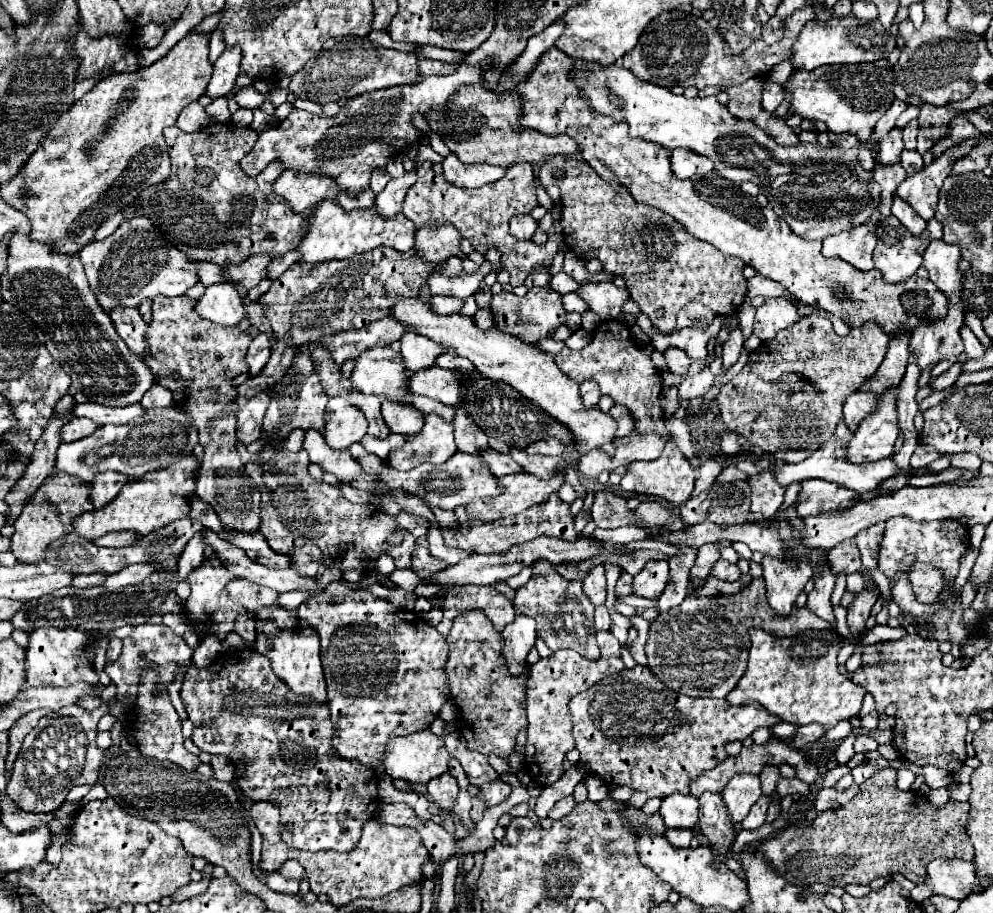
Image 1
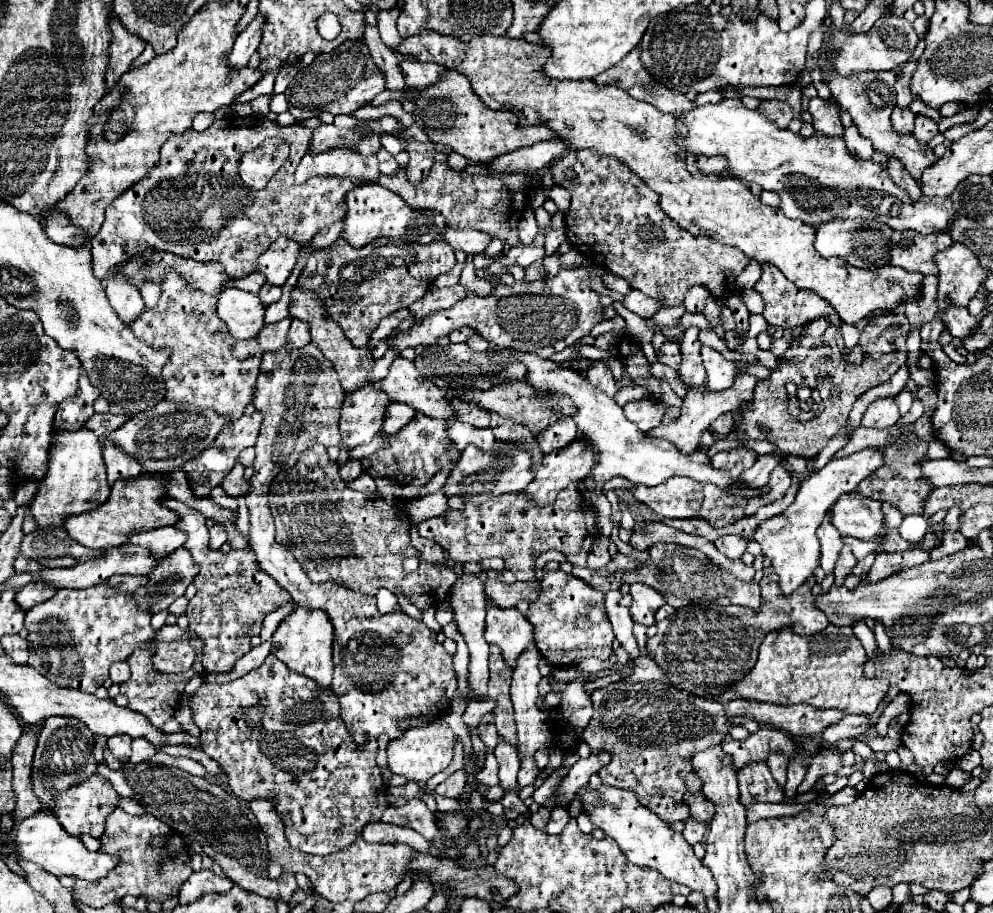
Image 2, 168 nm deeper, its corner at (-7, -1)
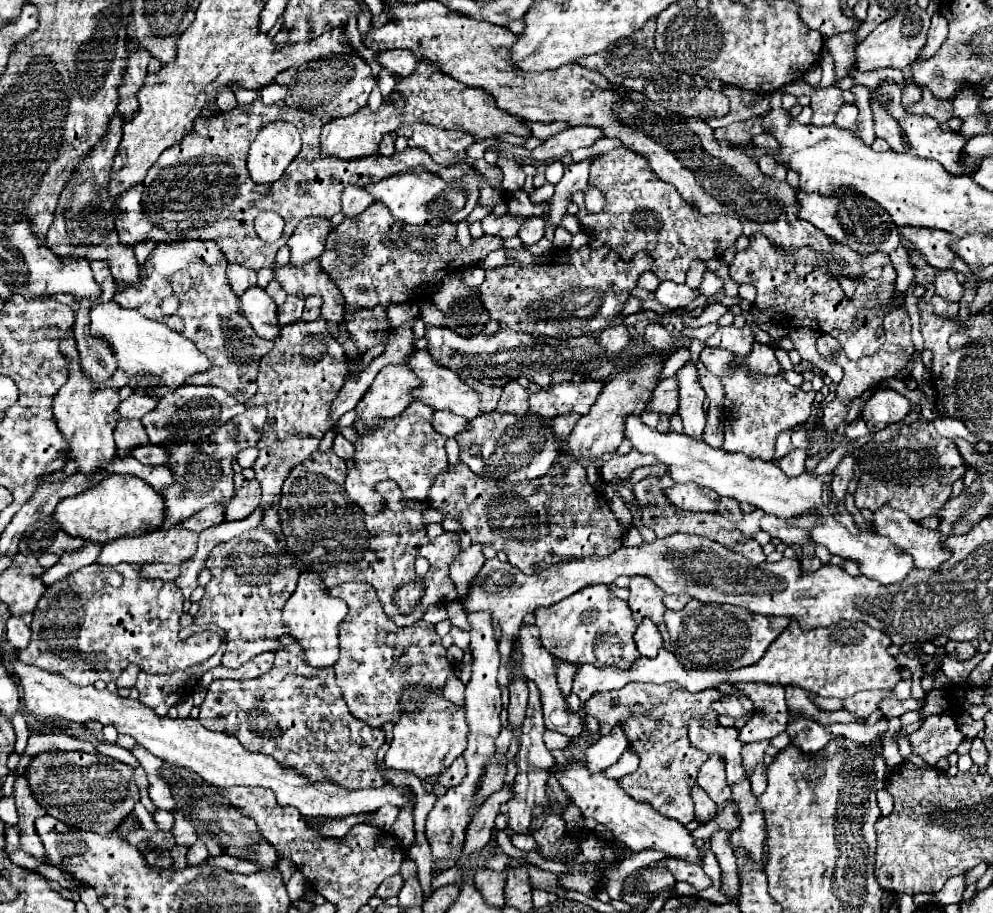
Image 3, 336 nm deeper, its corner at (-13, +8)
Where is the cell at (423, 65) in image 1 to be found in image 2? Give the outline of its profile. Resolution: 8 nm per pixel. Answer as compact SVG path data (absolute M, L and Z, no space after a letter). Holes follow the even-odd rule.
M402 59L400 69L404 75L406 87L410 87L410 89L424 89L424 87L436 83L442 77L442 73L446 71L438 63L420 63L420 61L412 61L412 59Z

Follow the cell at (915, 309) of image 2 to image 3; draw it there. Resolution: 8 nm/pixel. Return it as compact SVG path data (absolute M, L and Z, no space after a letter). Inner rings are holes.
M910 254L910 260L912 260L912 264L916 264L916 268L918 268L918 274L916 274L916 284L918 286L924 286L924 288L928 288L932 282L934 282L934 270L932 270L932 266L928 266L922 258L918 258L918 254Z

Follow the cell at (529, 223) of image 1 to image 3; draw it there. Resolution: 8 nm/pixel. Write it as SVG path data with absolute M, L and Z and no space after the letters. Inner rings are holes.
M528 216L524 220L524 224L520 226L518 236L524 246L536 244L544 236L544 218L542 216Z

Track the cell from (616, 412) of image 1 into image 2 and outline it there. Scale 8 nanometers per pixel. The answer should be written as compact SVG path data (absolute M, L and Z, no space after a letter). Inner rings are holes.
M656 397L640 399L640 401L632 401L632 403L624 405L626 419L636 423L638 429L644 433L648 433L650 429L660 425L664 411L666 411L666 405L662 401L658 401Z

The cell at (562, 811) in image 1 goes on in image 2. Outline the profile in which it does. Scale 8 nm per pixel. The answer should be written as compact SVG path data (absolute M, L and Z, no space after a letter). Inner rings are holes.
M556 807L556 809L552 811L552 817L550 817L548 825L544 827L544 831L546 831L546 833L550 833L550 835L560 833L560 831L566 827L566 823L568 823L568 821L570 821L568 811L566 811L564 807Z

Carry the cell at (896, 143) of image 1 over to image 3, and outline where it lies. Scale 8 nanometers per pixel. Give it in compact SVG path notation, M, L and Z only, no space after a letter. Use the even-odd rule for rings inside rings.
M908 84L902 88L902 106L908 108L912 104L916 104L922 98L922 88L916 84Z

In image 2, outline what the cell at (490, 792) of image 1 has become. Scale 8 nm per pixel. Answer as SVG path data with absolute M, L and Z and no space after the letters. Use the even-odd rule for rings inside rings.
M500 739L496 749L494 749L494 755L496 755L498 765L500 765L500 785L506 791L516 789L518 787L516 785L516 775L518 775L518 769L520 769L516 747L510 745L510 743L502 743L502 739Z

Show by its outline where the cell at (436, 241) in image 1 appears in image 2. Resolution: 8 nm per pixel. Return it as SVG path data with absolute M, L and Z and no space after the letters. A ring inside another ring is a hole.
M446 227L440 237L452 245L454 249L462 249L464 253L482 253L488 249L490 245L490 237L488 235L482 235L482 231L474 231L474 229L452 229L452 227Z

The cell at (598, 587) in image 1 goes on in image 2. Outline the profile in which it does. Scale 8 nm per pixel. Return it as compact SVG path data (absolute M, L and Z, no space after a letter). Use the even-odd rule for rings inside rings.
M618 589L606 593L608 619L610 619L612 627L614 627L614 633L616 633L618 643L626 649L626 653L628 653L632 659L636 659L636 657L640 655L640 649L638 649L638 641L636 641L634 631L632 631L634 621L632 621L632 617L630 617L628 609L624 609L624 607L618 605L618 599L620 599L620 597L622 597L622 593L620 593Z

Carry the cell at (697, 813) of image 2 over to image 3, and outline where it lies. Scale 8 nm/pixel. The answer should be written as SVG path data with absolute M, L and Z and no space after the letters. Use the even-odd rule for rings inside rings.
M708 758L702 764L696 782L716 802L718 808L724 808L730 802L730 790L724 782L724 762L720 762L720 758Z

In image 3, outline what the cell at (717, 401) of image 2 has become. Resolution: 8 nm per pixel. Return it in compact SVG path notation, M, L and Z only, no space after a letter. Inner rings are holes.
M754 342L750 356L746 356L744 360L738 360L738 364L742 368L748 368L758 378L760 376L774 376L782 370L776 356L774 356L774 350L766 344L758 344L758 342Z

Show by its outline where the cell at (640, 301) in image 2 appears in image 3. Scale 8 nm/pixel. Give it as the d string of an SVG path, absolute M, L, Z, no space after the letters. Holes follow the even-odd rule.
M662 280L654 290L654 296L656 296L656 302L660 302L662 306L676 310L676 308L686 308L698 296L698 290L692 290L686 284Z

